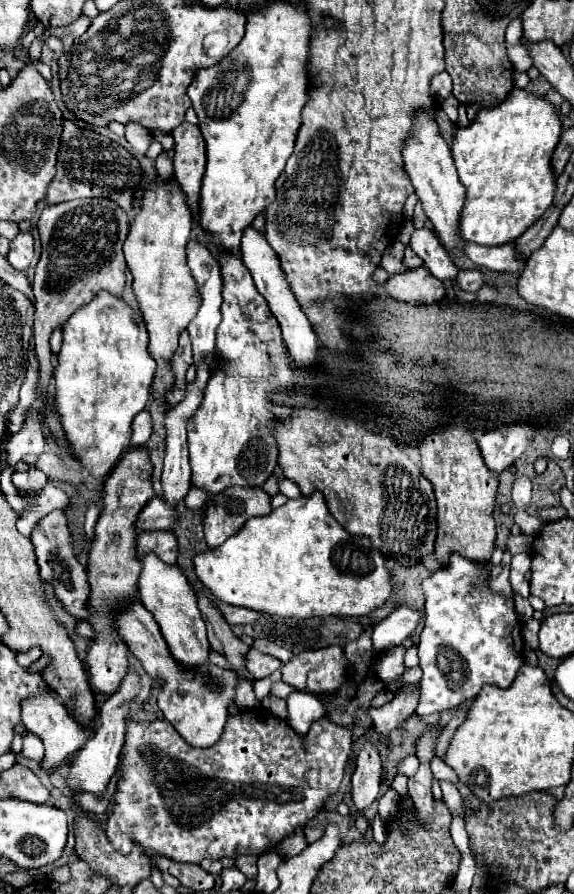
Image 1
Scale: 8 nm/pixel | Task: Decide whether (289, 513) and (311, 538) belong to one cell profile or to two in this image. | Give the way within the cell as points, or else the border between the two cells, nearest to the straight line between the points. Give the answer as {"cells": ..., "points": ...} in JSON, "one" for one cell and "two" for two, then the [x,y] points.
{"cells":"one","points":[[300,526]]}

